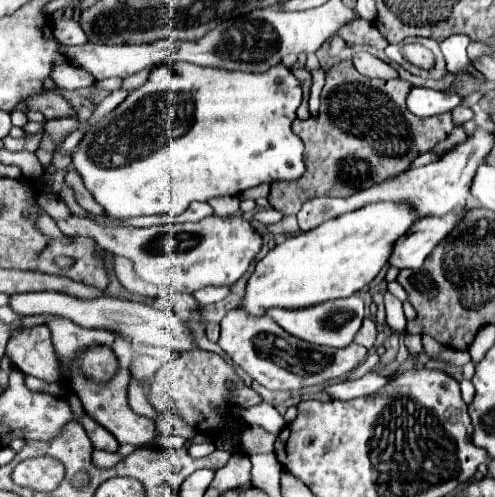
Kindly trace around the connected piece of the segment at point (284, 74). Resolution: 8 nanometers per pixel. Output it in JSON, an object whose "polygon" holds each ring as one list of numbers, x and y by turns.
{"polygon":[[164,63,158,65,150,71,148,81,128,93,124,103,120,103,110,115,106,115,100,123,86,127,86,135,78,145,78,151,72,155,74,169,82,175,84,185,88,191,94,195,94,199,104,207,104,213,110,217,138,217,138,215,180,215,188,209,192,201,208,201,212,197,222,197,222,195,240,195,242,191,256,187,260,183,272,183,272,181,294,181,304,173,304,145,298,135,292,131,292,121,296,119,296,109,302,103,302,85,300,81,292,75,288,67,274,65,272,69,264,73,244,73,244,71,226,71,226,69,210,69,210,67,198,67,192,63]]}

